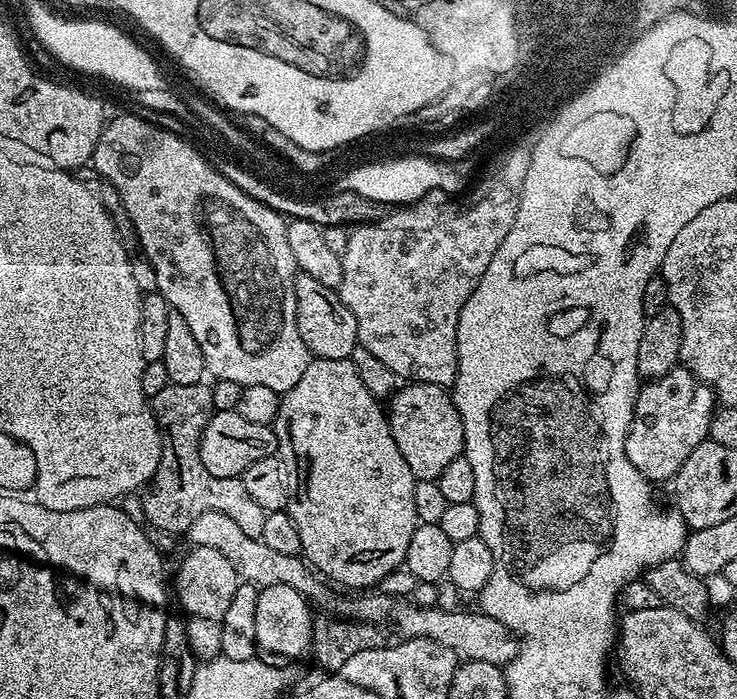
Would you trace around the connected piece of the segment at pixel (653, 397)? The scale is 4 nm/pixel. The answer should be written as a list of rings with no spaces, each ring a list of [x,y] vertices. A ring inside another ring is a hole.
[[[683,366],[671,368],[657,380],[641,383],[624,439],[630,466],[634,466],[634,470],[641,472],[650,482],[671,481],[678,474],[682,462],[694,454],[700,443],[709,439],[708,431],[717,408],[718,401],[712,388]]]

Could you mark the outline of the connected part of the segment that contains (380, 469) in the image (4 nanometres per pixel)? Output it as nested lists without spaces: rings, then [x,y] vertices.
[[[313,358],[298,383],[281,395],[274,431],[288,479],[295,482],[286,511],[298,530],[303,559],[321,577],[337,580],[332,582],[345,584],[345,589],[375,589],[380,580],[403,565],[406,546],[410,546],[418,523],[414,510],[416,475],[398,451],[381,401],[366,390],[351,359]]]

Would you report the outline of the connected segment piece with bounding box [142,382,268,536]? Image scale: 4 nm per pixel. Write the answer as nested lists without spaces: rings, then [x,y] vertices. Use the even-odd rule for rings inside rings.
[[[170,382],[165,388],[158,390],[156,396],[151,397],[150,403],[152,412],[156,415],[156,425],[160,428],[162,454],[158,462],[158,470],[142,492],[143,519],[148,519],[157,528],[157,533],[184,534],[194,522],[194,518],[198,518],[198,514],[206,514],[206,510],[218,510],[218,514],[226,514],[229,518],[234,518],[234,522],[238,522],[238,527],[245,534],[260,536],[262,526],[266,526],[268,513],[262,510],[262,506],[258,506],[258,502],[254,502],[254,498],[250,498],[250,494],[246,494],[246,486],[242,486],[238,478],[214,478],[214,474],[210,474],[210,470],[202,466],[200,439],[214,411],[211,387],[204,382],[190,386]]]

